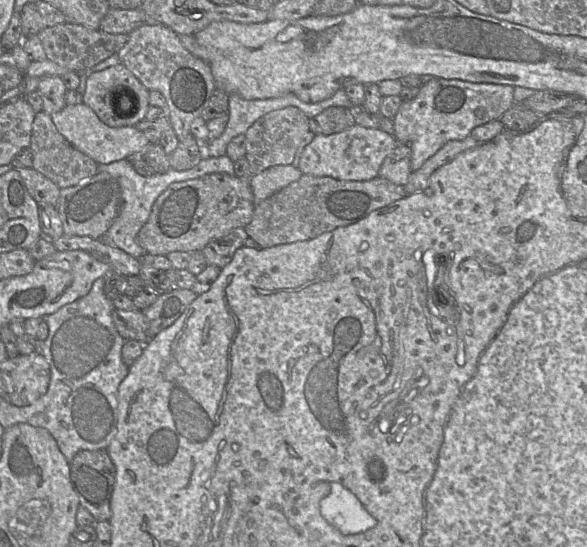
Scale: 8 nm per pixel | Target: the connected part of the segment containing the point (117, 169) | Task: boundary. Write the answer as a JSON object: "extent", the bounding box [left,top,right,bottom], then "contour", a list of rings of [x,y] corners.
{"extent":[98,156,234,259],"contour":[[[203,156],[199,163],[187,170],[179,171],[170,168],[165,173],[154,173],[151,176],[138,174],[128,159],[121,159],[110,164],[98,164],[98,172],[107,172],[116,178],[122,189],[122,203],[118,216],[112,222],[110,228],[101,237],[101,241],[111,247],[117,247],[134,258],[139,259],[146,252],[136,242],[139,230],[147,221],[153,203],[157,197],[172,183],[190,180],[210,173],[226,173],[234,175],[234,162],[227,156],[207,157]]]}

